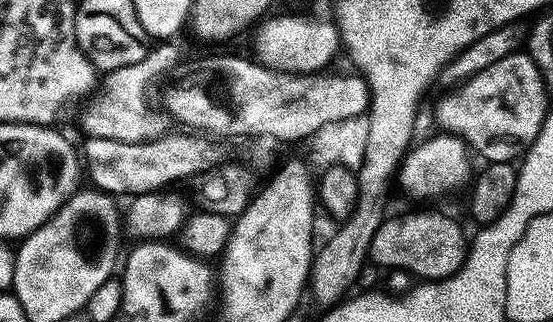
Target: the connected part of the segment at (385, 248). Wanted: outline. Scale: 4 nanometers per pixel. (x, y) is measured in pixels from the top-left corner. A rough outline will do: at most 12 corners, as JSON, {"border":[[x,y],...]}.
{"border":[[442,213],[389,216],[370,245],[384,267],[440,280],[468,237]]}

